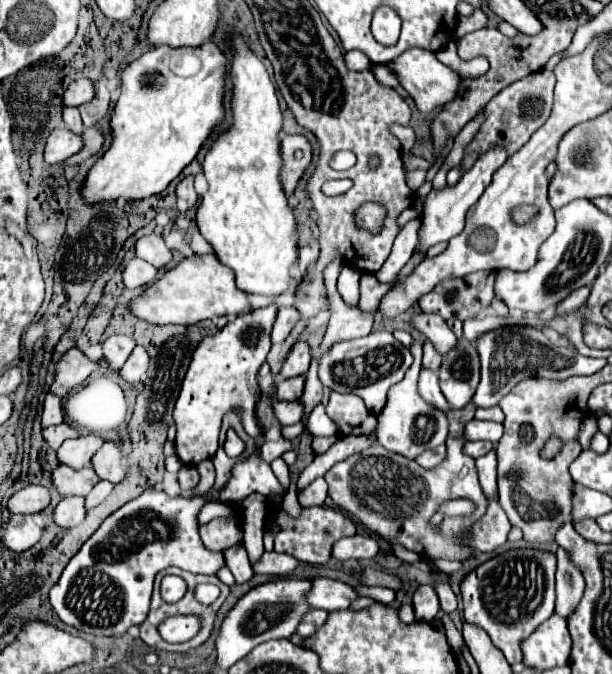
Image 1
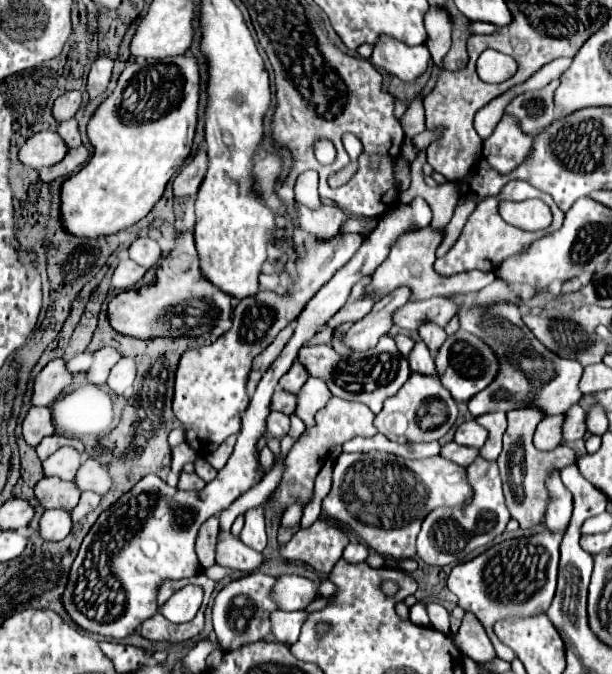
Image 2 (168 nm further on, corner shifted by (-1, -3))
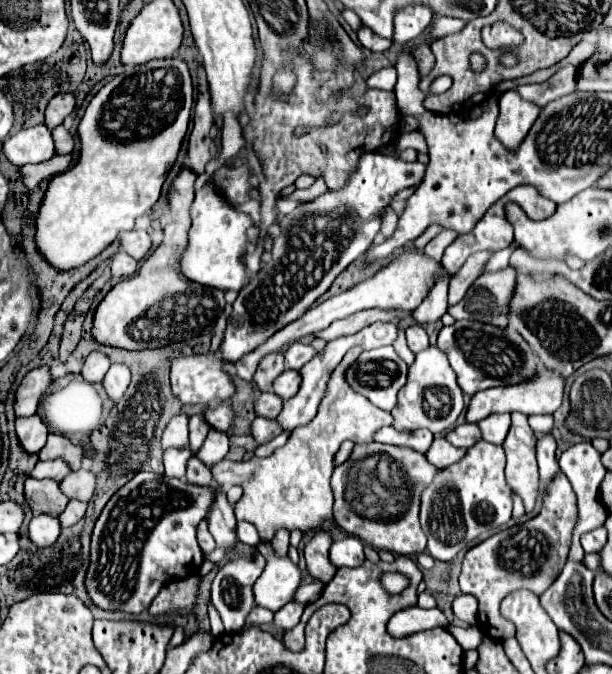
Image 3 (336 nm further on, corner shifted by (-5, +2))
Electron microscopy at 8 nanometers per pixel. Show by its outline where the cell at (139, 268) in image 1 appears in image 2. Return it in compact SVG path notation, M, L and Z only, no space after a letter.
M125 259L117 265L111 285L113 285L113 289L119 289L119 291L133 289L145 277L145 273L147 273L147 269L143 269L141 265L137 265L131 259Z

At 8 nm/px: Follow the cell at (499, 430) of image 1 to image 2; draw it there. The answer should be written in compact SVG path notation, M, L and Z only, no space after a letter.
M467 421L467 423L457 427L455 443L481 449L485 445L485 441L487 441L487 429L481 427L477 421Z

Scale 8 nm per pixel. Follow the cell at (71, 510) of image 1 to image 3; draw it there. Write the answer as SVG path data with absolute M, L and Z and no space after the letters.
M37 514L29 522L29 540L37 548L47 548L47 546L55 544L55 540L59 538L59 532L61 532L61 526L59 526L57 518Z

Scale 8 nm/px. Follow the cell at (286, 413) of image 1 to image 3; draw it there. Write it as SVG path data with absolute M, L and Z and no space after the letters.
M255 418L253 424L251 424L251 436L257 444L265 444L269 442L271 438L279 436L283 430L279 428L279 424L275 424L275 420L261 420L261 418Z

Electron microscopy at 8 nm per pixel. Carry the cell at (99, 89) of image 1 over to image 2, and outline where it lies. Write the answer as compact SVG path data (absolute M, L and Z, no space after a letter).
M99 57L91 65L91 71L87 75L89 101L93 101L95 97L99 97L107 91L107 85L109 85L109 79L111 79L111 69L113 69L113 61L109 57Z

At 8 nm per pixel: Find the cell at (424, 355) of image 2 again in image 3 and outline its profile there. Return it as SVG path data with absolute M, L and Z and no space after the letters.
M419 324L409 326L409 328L405 330L405 334L407 334L407 344L409 344L411 352L421 352L423 348L427 348L429 338L427 338L425 330L423 330Z

